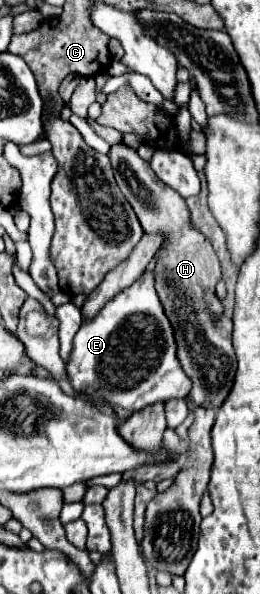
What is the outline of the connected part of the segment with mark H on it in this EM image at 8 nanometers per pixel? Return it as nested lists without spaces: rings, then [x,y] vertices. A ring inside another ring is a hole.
[[[116,143],[112,145],[108,157],[114,167],[116,183],[124,197],[130,201],[132,209],[136,211],[142,229],[146,233],[162,231],[166,235],[166,241],[170,241],[154,267],[156,291],[174,327],[180,363],[184,371],[192,377],[194,385],[190,395],[194,403],[212,403],[218,409],[224,397],[228,397],[236,373],[236,357],[232,347],[232,319],[222,317],[214,325],[202,301],[202,289],[214,289],[220,279],[218,257],[210,241],[206,241],[206,237],[190,225],[190,215],[184,199],[174,189],[156,179],[156,173],[150,169],[150,163],[144,161],[136,153],[136,149],[124,143]]]

